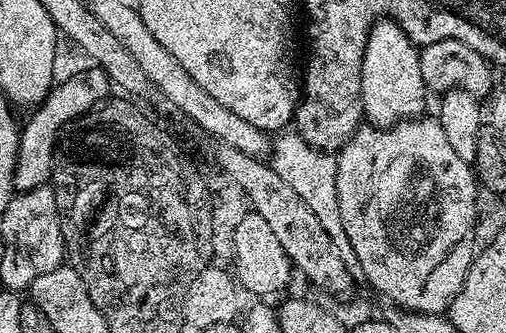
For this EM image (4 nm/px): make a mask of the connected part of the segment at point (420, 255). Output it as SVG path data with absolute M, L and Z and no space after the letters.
M430 116L399 120L389 128L357 128L336 156L337 190L343 229L362 266L366 284L406 312L444 314L462 290L478 248L478 183L473 165L458 158L439 119L432 117L431 120Z

